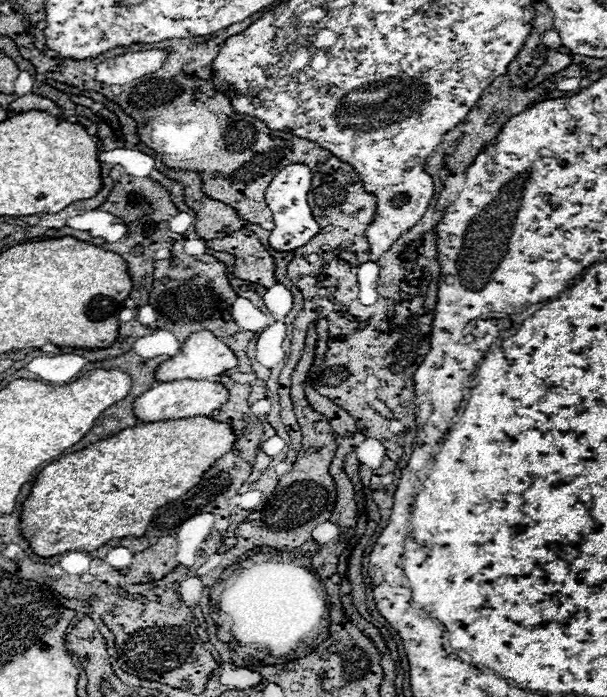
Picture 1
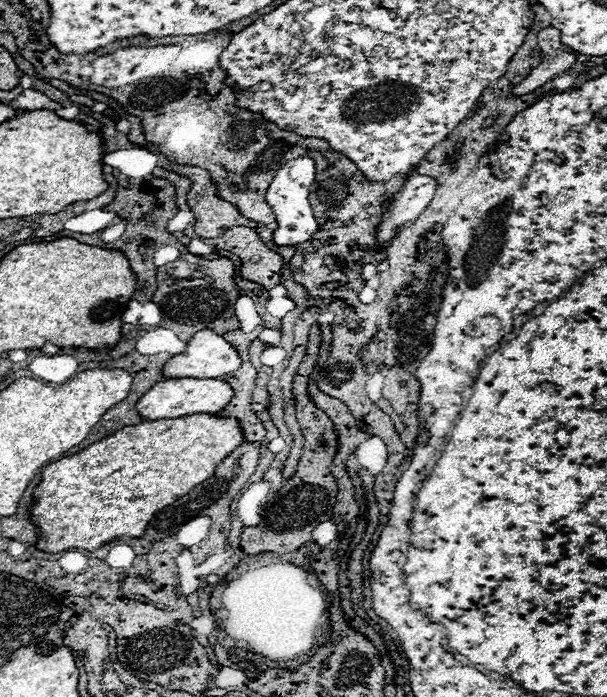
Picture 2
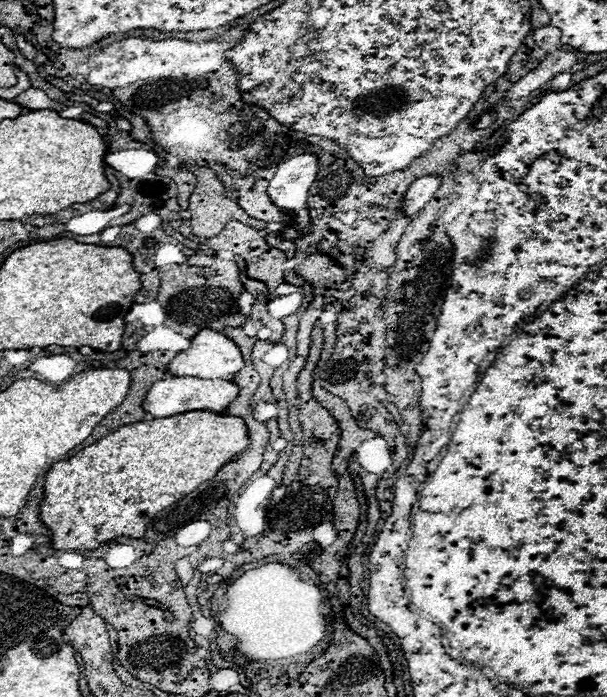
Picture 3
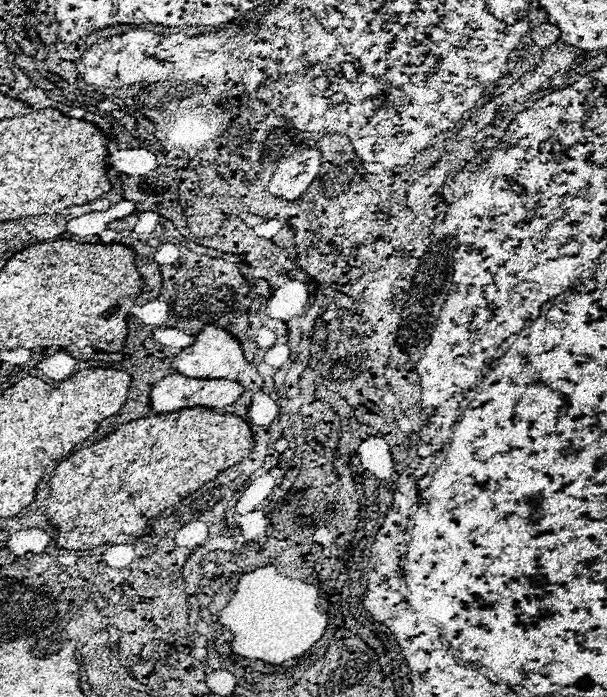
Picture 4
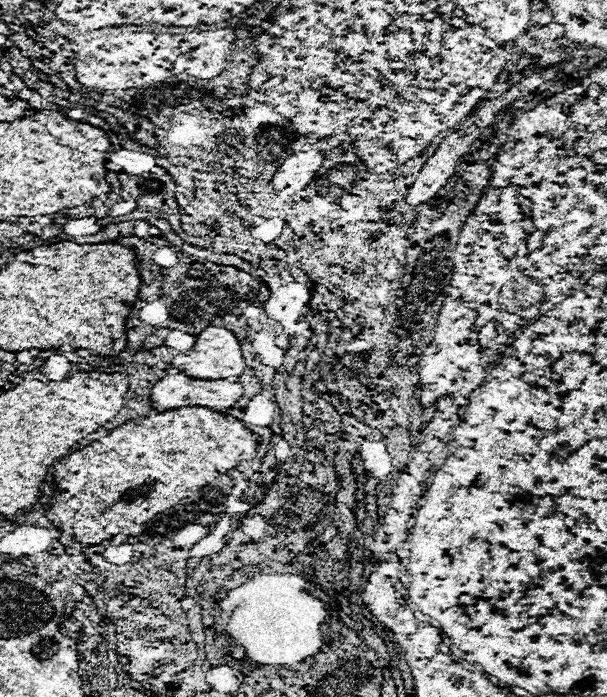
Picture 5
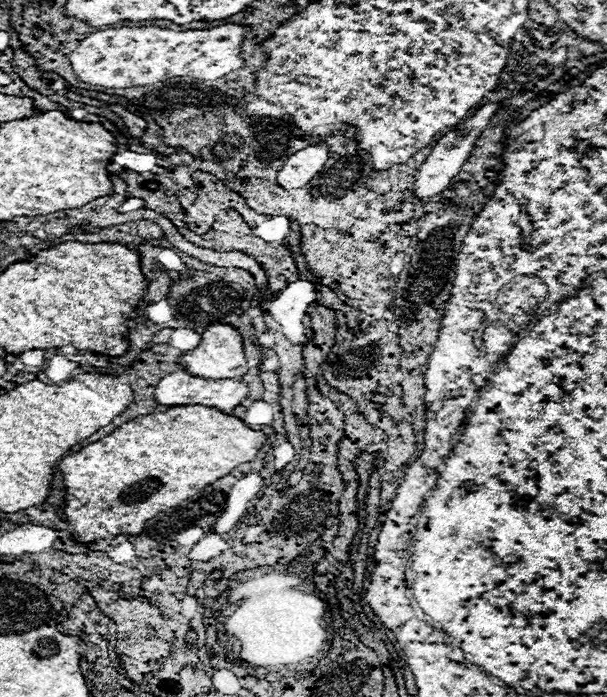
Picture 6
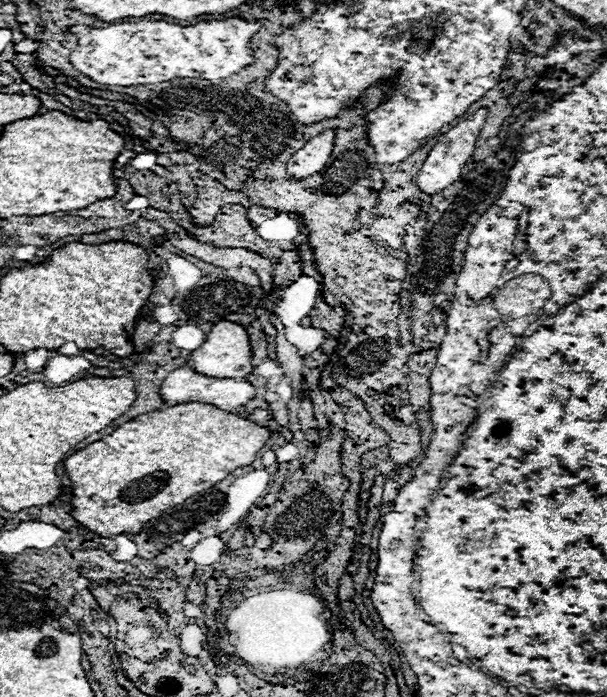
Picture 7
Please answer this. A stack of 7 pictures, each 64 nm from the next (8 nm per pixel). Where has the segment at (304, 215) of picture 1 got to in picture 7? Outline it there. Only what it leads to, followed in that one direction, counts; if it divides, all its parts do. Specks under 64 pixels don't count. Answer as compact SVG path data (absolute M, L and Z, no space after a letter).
M328 128L320 132L318 136L310 138L304 148L290 158L288 162L288 174L294 176L294 180L302 180L314 172L323 170L329 163L332 148L334 148L336 130Z

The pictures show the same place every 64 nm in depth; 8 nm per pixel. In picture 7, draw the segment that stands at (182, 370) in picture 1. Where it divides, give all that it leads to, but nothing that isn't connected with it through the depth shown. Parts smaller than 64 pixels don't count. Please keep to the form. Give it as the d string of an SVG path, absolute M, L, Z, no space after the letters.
M222 320L222 322L214 324L212 330L206 334L206 342L198 350L192 352L188 364L204 376L246 378L254 370L254 366L252 366L252 346L250 346L250 338L248 338L246 328L242 324L228 322L228 320Z

